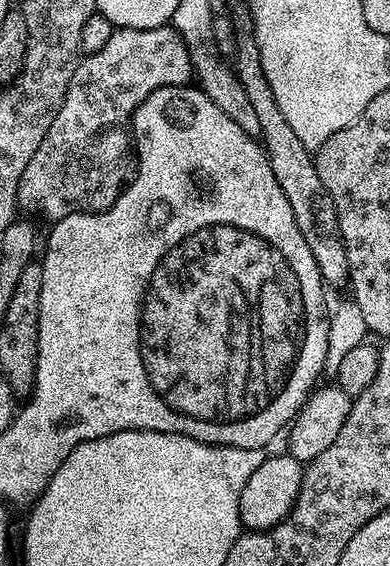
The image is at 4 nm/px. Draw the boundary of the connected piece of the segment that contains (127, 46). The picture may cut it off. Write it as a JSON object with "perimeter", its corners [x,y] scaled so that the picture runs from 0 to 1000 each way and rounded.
{"perimeter":[[[441,46],[387,53],[303,49],[256,74],[251,92],[233,94],[197,122],[190,118],[174,129],[156,189],[121,219],[123,231],[136,231],[136,247],[126,237],[108,239],[103,258],[82,263],[62,284],[41,359],[56,360],[64,371],[79,371],[87,360],[115,360],[115,367],[146,360],[146,318],[172,318],[167,295],[177,281],[246,233],[264,231],[308,205],[338,205],[341,196],[397,159],[459,155],[497,140],[500,122],[479,81]]]}

